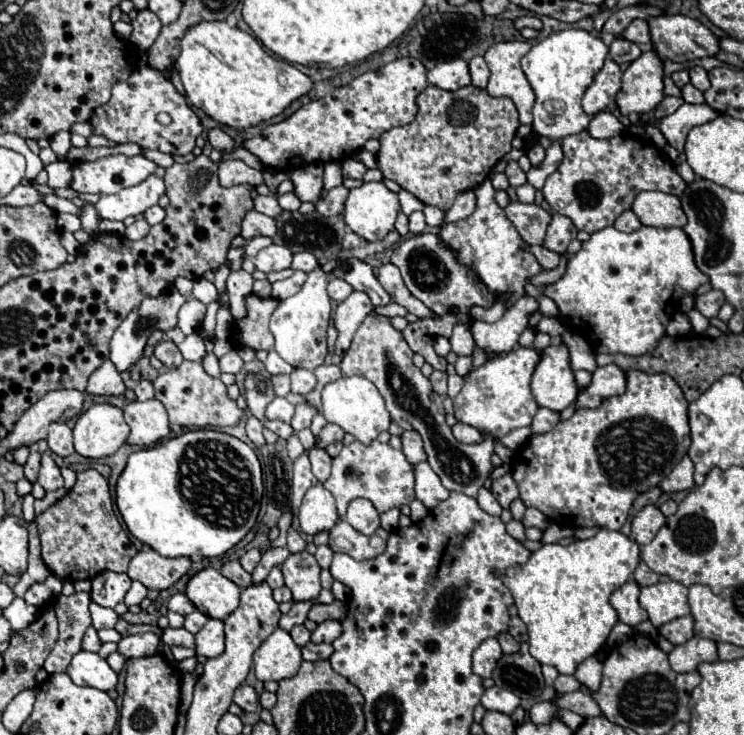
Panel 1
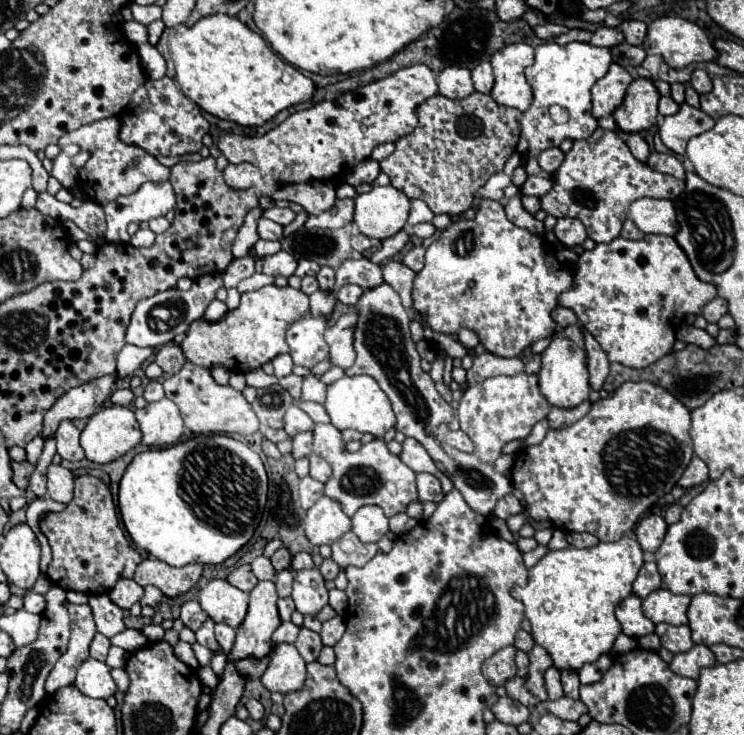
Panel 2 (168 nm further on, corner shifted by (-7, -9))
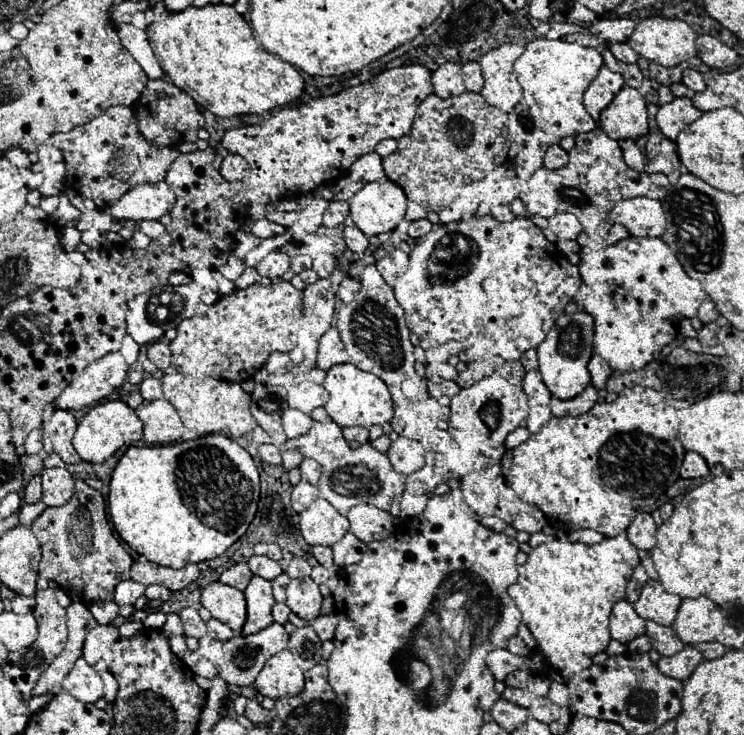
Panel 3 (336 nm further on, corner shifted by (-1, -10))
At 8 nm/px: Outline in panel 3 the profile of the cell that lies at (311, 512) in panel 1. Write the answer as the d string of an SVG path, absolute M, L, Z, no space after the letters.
M317 498L305 512L299 514L301 536L307 544L333 546L347 530L347 518L339 514L327 500Z

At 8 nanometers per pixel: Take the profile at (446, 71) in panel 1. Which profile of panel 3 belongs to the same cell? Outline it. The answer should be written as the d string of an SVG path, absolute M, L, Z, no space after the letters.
M445 62L433 72L433 84L435 84L435 94L441 98L449 98L455 94L461 94L465 90L465 84L461 80L459 64L455 62Z

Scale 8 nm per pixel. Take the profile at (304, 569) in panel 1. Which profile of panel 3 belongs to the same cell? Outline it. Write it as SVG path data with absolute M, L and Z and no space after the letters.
M295 578L287 586L287 606L303 620L313 620L321 610L323 596L311 578Z

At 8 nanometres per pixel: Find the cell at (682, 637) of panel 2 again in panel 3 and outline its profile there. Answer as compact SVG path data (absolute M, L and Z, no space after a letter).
M647 620L647 634L653 640L653 646L663 654L663 656L673 656L685 648L685 644L679 640L677 632L673 626L665 624L655 624L653 620Z

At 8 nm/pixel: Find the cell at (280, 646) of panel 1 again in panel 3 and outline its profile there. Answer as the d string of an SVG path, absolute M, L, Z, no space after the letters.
M281 650L267 660L253 686L261 696L277 700L281 696L299 694L303 690L303 682L305 682L303 670L295 664L291 652Z

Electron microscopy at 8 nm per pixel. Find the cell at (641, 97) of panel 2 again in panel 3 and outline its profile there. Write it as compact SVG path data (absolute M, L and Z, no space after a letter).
M623 86L615 100L601 112L599 122L613 140L647 134L649 116L643 94L631 86Z

